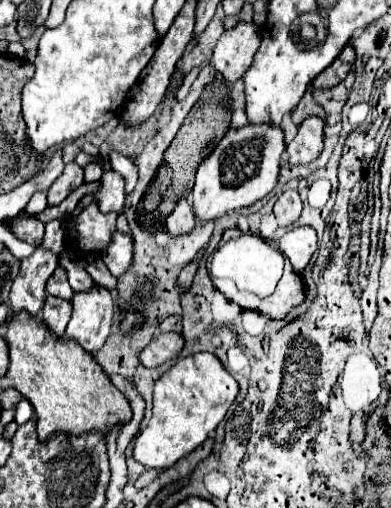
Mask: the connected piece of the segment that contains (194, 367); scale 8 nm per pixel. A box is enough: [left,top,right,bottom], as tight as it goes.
[133,353,239,471]

